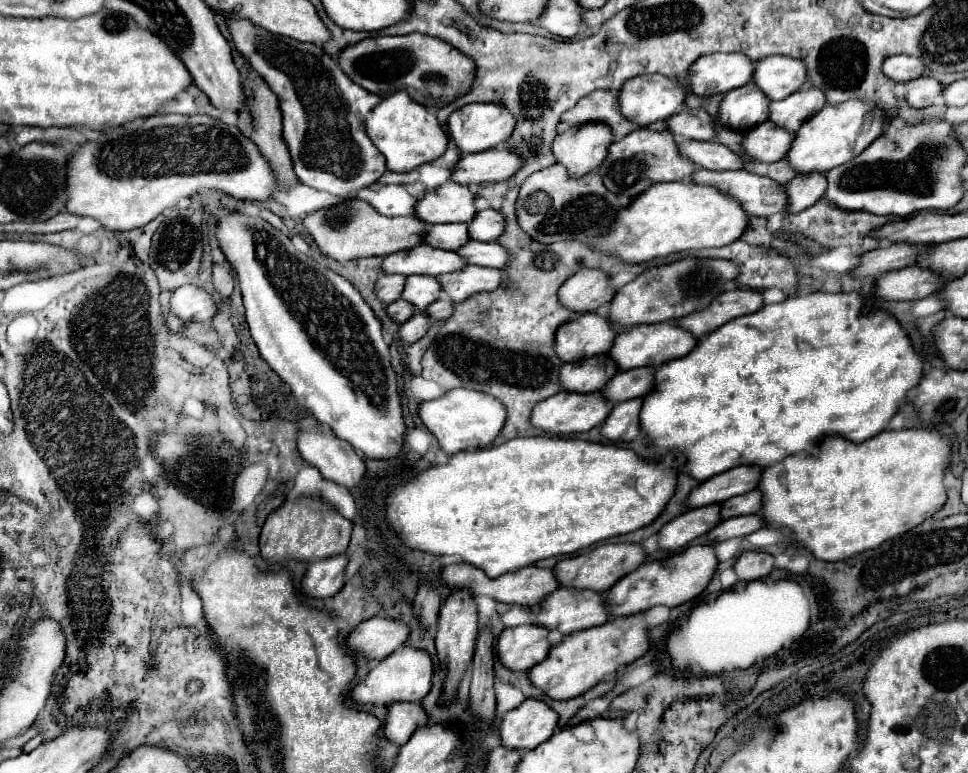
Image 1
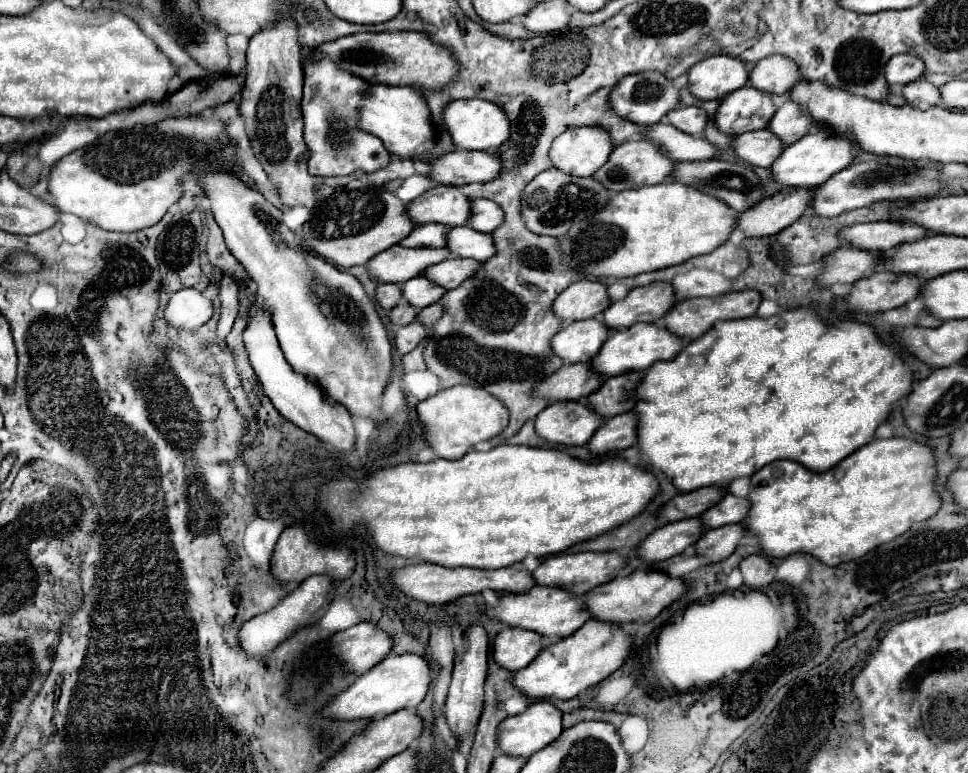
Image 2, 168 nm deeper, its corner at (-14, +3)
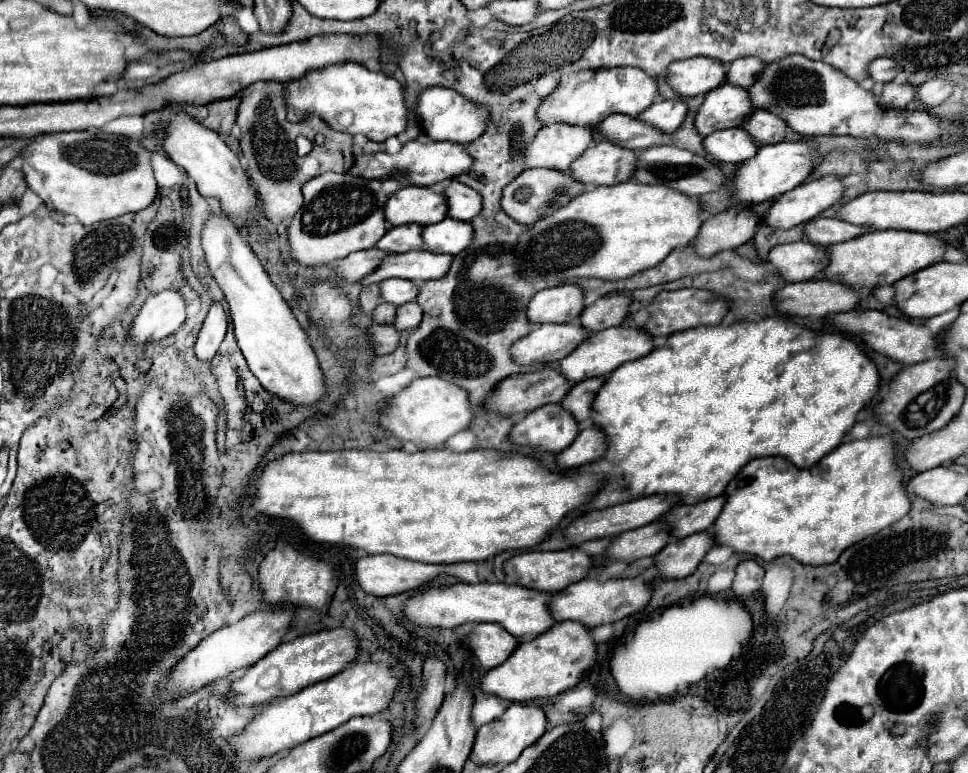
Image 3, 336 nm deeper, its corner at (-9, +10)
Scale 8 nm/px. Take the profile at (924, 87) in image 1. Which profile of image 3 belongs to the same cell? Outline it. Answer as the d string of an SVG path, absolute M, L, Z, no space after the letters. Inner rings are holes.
M887 83L883 87L883 93L879 97L879 103L883 107L893 107L893 109L905 109L917 95L917 87L911 83Z

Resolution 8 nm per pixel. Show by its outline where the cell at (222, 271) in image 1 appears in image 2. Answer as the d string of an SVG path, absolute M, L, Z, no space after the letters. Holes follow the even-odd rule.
M228 274L220 280L220 302L222 302L222 308L220 308L220 322L216 332L218 332L218 338L224 340L232 330L232 324L238 314L238 284Z

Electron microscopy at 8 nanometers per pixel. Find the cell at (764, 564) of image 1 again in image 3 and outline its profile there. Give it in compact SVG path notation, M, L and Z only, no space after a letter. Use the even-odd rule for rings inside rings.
M749 559L749 561L741 561L737 565L737 573L735 573L735 581L733 581L733 595L743 599L751 593L755 593L759 587L761 587L761 581L763 581L763 575L765 575L765 569Z

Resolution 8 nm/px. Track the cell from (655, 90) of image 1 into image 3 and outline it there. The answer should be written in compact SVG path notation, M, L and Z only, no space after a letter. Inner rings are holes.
M613 67L613 69L597 69L597 71L579 71L569 75L539 107L539 119L543 125L553 121L563 121L571 125L597 125L605 117L613 113L625 113L631 117L639 117L643 109L655 103L659 95L659 83L655 77L647 75L637 67Z

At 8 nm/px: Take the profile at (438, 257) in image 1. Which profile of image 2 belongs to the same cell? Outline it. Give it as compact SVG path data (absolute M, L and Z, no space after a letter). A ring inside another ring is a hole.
M392 246L380 254L376 254L368 262L368 274L374 282L390 282L390 284L402 284L414 276L418 276L424 268L430 264L438 264L442 260L450 258L448 248L402 248Z

